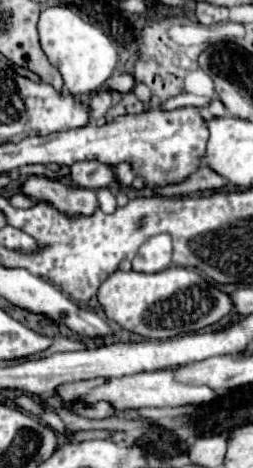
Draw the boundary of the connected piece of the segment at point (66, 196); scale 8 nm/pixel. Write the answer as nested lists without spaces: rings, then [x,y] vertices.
[[[29,176],[21,190],[39,202],[45,200],[47,204],[55,206],[61,214],[67,214],[67,216],[93,214],[99,208],[95,190],[67,186],[59,180],[51,180],[45,176]]]

